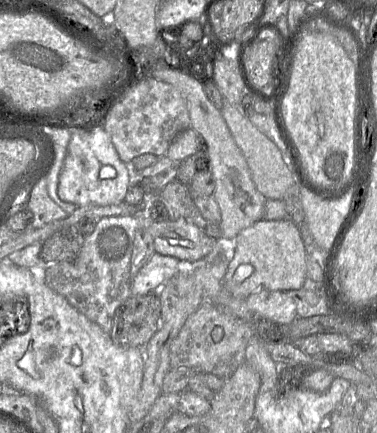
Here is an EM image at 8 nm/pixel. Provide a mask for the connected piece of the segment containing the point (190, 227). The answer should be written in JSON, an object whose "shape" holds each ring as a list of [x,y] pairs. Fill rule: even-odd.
{"shape":[[[183,218],[152,222],[145,228],[152,236],[155,252],[177,258],[182,263],[193,263],[205,258],[213,249],[213,240],[196,225]]]}

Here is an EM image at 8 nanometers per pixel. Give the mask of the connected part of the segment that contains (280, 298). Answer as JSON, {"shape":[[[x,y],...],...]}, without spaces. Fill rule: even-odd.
{"shape":[[[261,290],[250,294],[245,303],[259,317],[289,326],[298,317],[294,300],[284,291]]]}

